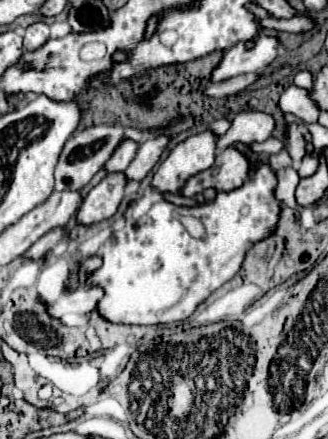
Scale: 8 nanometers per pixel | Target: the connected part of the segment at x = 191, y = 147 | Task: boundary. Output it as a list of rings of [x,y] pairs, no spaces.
[[[206,129],[178,143],[170,151],[170,155],[160,163],[158,171],[154,173],[152,185],[162,193],[178,193],[188,177],[208,169],[214,163],[216,141],[218,135]]]

